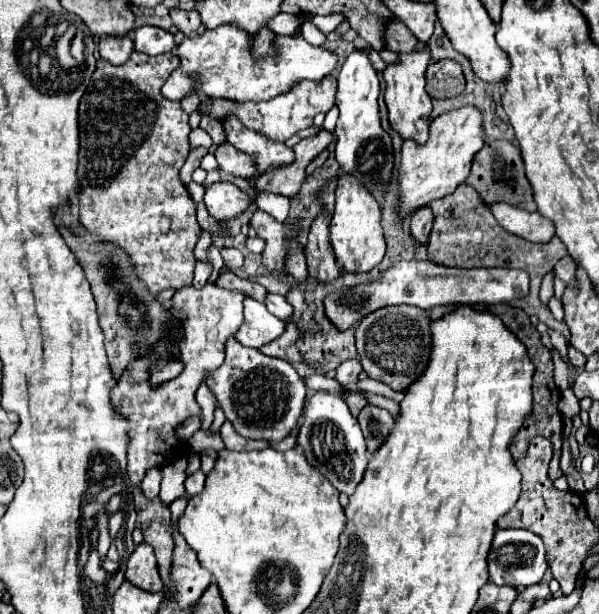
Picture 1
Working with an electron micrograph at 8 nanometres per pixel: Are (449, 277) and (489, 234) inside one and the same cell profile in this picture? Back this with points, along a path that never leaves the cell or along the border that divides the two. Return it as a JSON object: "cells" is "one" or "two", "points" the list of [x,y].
{"cells":"two","points":[[429,259],[433,264],[451,268],[501,267],[525,270],[525,272],[529,273],[530,278],[528,296],[524,297],[524,299],[508,303]]}

